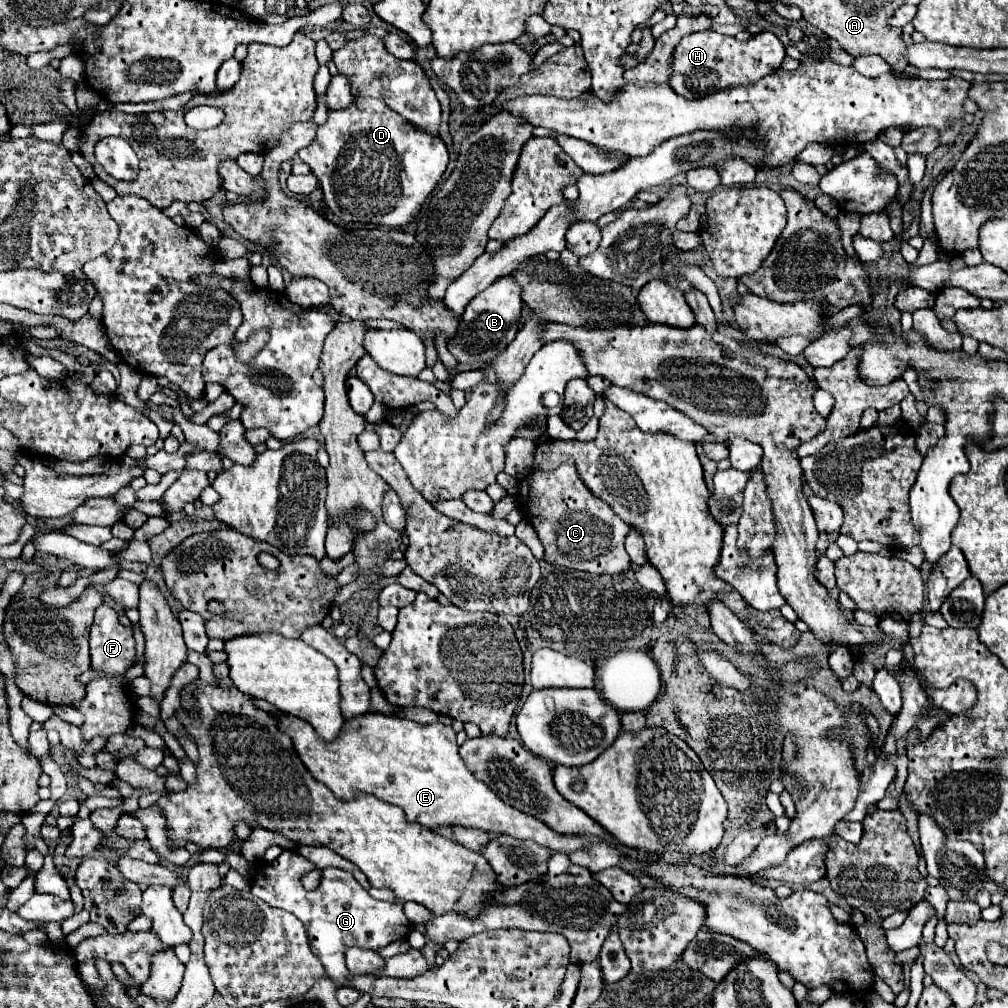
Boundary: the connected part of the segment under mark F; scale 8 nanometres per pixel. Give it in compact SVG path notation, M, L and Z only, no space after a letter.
M106 605L95 610L89 642L93 670L105 670L111 676L123 676L125 670L135 664L133 630L121 626L119 614Z

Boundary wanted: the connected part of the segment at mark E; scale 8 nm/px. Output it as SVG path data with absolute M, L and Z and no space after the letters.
M363 714L345 722L343 732L333 742L323 742L305 720L293 716L279 718L279 728L295 738L295 750L313 772L315 780L323 782L341 800L351 800L355 792L361 790L401 806L407 820L419 822L425 828L459 824L485 832L509 834L517 840L533 840L551 852L573 852L591 846L591 836L559 834L539 818L503 804L485 782L471 776L459 756L455 730L441 722L417 724L407 718Z

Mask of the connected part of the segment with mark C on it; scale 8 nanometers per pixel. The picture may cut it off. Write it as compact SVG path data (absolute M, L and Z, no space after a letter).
M571 460L555 470L533 470L525 476L519 482L517 504L523 520L535 528L545 546L545 562L589 574L621 574L629 570L631 558L623 544L631 526L609 504L589 492Z

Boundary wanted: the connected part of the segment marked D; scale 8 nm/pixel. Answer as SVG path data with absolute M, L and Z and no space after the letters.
M357 96L343 110L329 110L327 122L319 126L317 138L307 148L299 150L299 158L317 176L325 194L325 204L335 216L343 222L373 222L385 228L403 228L413 222L449 164L449 152L441 138L411 128L403 116L387 108L383 98L363 96Z

